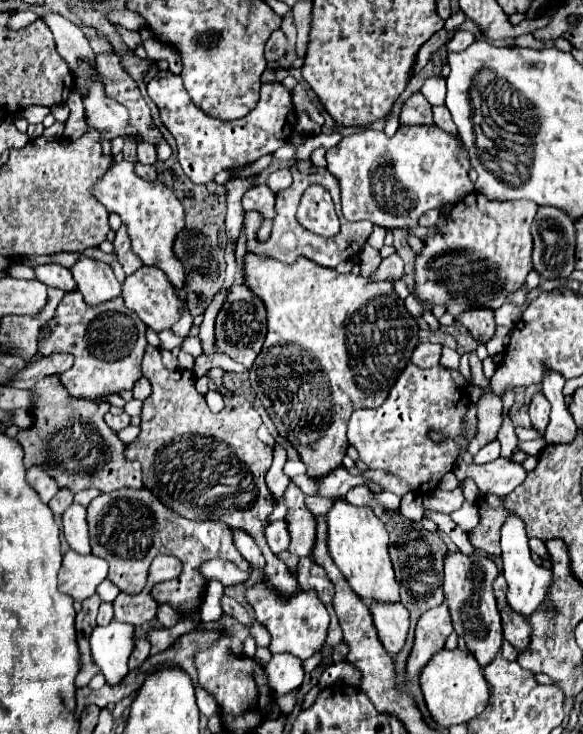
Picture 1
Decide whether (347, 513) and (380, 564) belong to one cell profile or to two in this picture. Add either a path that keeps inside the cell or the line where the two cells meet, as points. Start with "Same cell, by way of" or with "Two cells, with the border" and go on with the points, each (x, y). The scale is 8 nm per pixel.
Same cell, by way of (362, 542)

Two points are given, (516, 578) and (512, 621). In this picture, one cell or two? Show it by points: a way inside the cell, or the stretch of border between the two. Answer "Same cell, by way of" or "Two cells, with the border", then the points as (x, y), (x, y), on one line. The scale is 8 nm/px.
Two cells, with the border (502, 574), (505, 577), (507, 583), (507, 604), (509, 604), (509, 606), (513, 608), (515, 612), (520, 612), (522, 615), (528, 617)

